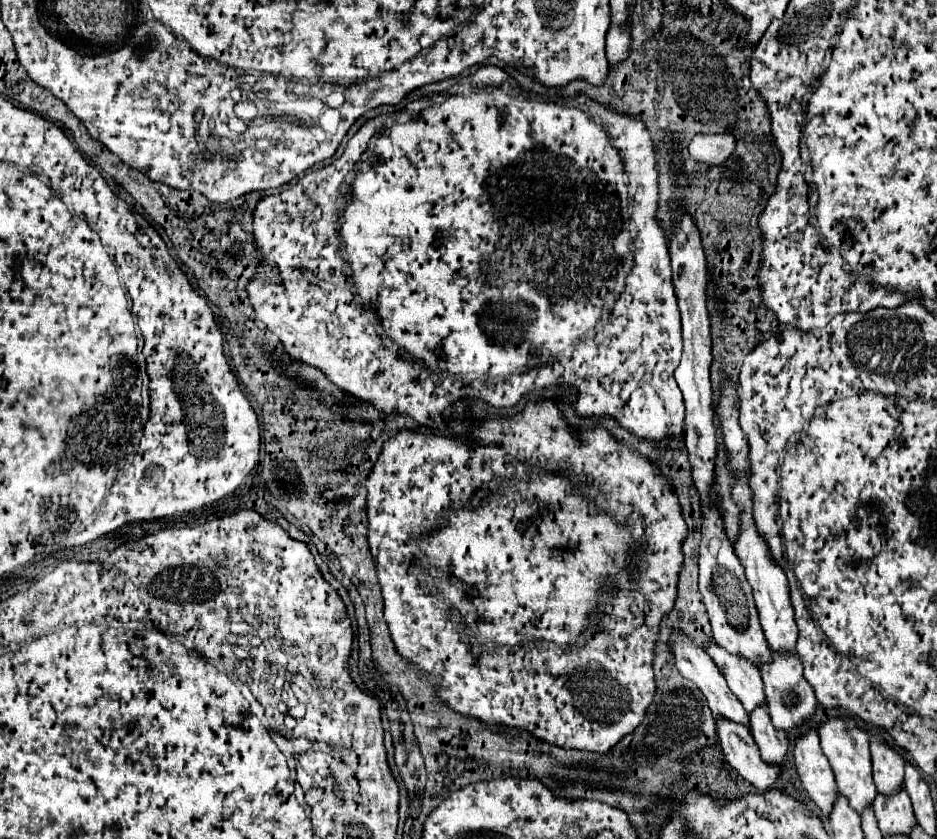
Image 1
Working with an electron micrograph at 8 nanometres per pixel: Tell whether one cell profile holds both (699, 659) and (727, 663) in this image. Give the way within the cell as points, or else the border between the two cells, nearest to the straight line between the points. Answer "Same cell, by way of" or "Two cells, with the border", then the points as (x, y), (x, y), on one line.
Two cells, with the border (706, 650), (707, 654), (715, 661), (721, 674), (725, 677), (731, 692), (735, 694), (739, 699), (740, 705), (743, 705), (743, 708), (749, 713)

